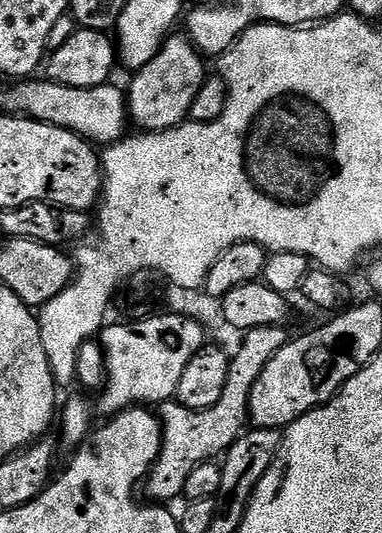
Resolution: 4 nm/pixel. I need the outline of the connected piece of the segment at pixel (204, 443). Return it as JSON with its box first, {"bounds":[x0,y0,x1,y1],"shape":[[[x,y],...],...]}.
{"bounds":[144,325,288,505],"shape":[[[282,325],[254,327],[251,331],[247,331],[241,336],[242,348],[236,353],[233,352],[230,360],[228,385],[224,385],[224,397],[220,397],[220,401],[216,401],[216,405],[212,405],[212,409],[204,409],[203,411],[188,409],[184,405],[177,403],[177,401],[167,401],[161,404],[162,451],[158,455],[158,459],[155,461],[153,467],[150,468],[150,474],[144,483],[144,491],[147,491],[154,498],[151,500],[155,504],[166,505],[169,504],[169,499],[179,498],[184,489],[184,481],[188,481],[192,469],[196,469],[196,465],[200,465],[201,463],[209,463],[217,460],[247,430],[250,417],[252,385],[256,385],[260,373],[264,373],[264,365],[268,365],[268,361],[272,361],[272,357],[288,341],[286,329]]]}

